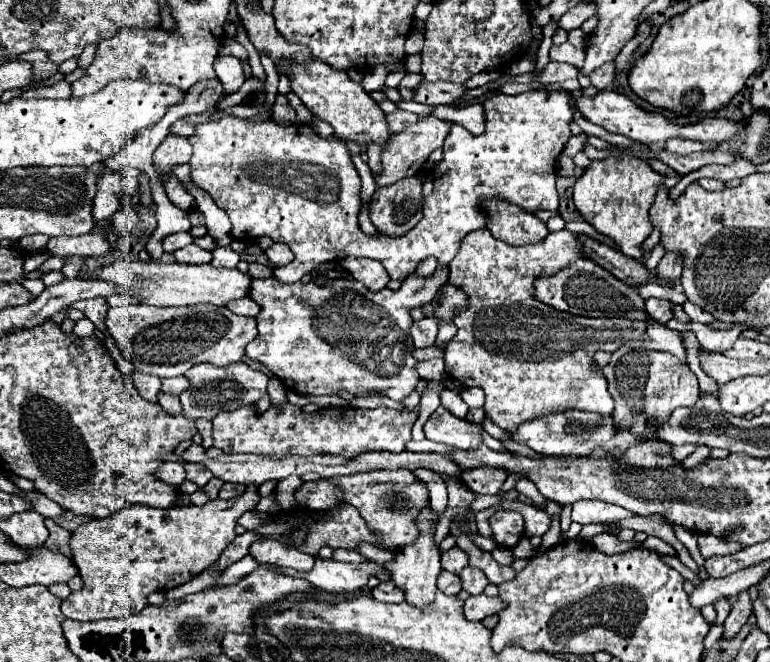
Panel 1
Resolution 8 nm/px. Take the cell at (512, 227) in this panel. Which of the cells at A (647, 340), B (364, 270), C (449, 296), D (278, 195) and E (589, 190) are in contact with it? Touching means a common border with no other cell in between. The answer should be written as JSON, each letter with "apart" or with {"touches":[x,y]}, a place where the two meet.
{"A":{"touches":[515,245]},"B":"apart","C":"apart","D":{"touches":[504,201]},"E":"apart"}

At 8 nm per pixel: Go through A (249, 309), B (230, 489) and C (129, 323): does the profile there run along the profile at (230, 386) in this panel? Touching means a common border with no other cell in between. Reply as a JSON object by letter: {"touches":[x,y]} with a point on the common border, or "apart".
{"A":"apart","B":"apart","C":{"touches":[211,364]}}

